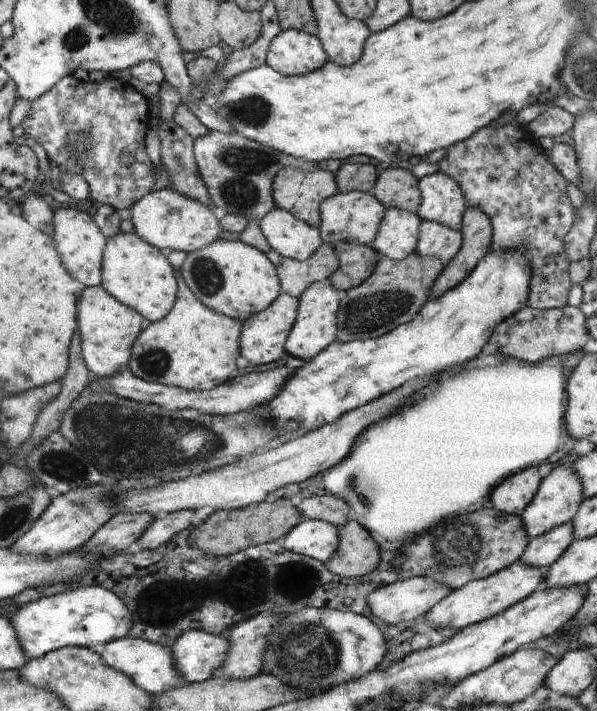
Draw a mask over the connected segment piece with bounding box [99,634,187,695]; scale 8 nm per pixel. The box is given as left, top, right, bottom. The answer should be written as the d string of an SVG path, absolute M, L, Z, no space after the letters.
M129 634L127 637L106 643L99 648L99 652L100 658L110 668L124 672L134 684L138 684L148 694L159 695L172 690L172 688L180 688L180 686L187 684L186 680L182 678L182 674L176 670L171 650L164 648L162 644L154 644L154 642L132 637Z

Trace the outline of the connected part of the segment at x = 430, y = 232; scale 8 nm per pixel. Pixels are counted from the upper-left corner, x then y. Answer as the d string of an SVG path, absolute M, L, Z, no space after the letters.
M422 220L416 254L436 258L443 267L458 254L462 246L462 233L434 221Z

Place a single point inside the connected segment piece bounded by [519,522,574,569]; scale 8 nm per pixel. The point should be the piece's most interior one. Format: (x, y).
(542, 551)

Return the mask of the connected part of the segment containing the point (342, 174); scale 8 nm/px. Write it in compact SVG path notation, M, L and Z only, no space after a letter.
M361 163L341 164L335 172L337 189L340 193L362 191L372 193L379 171L374 165Z

